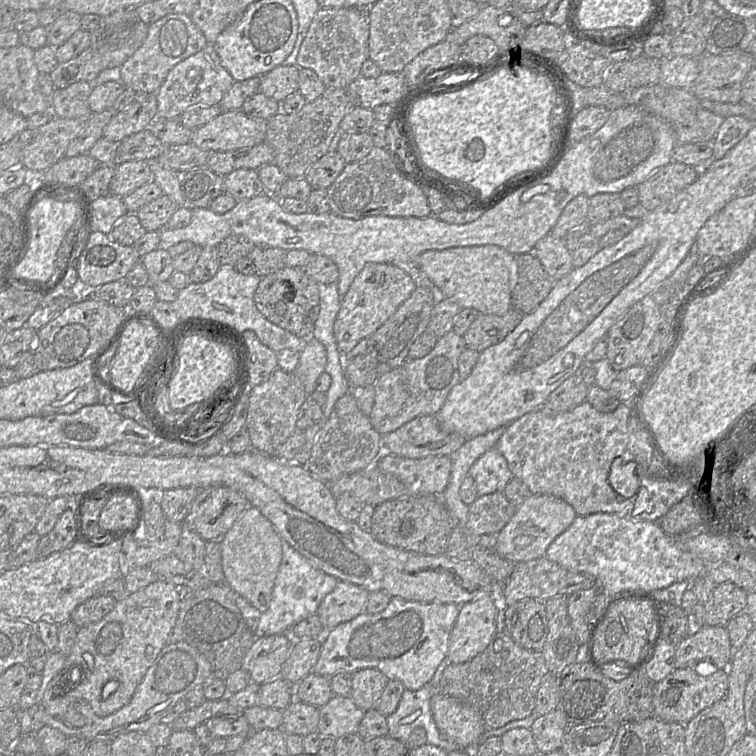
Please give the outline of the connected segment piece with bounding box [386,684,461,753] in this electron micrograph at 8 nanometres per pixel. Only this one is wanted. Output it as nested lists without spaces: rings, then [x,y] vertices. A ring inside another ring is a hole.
[[[428,684],[418,690],[403,692],[396,710],[387,716],[387,736],[406,743],[415,728],[422,728],[428,744],[437,746],[446,752],[461,750],[457,744],[444,738],[439,732],[431,713],[430,702],[436,692]]]

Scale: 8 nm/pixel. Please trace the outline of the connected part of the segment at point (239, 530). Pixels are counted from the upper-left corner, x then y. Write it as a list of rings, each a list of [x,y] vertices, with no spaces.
[[[249,506],[221,539],[224,582],[261,613],[271,601],[273,586],[282,560],[282,543],[273,524],[257,509]]]

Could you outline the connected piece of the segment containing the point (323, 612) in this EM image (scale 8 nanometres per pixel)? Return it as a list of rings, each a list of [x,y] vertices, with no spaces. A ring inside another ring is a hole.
[[[338,581],[336,587],[319,604],[316,615],[325,630],[330,630],[341,623],[350,621],[365,611],[370,592],[355,584]]]

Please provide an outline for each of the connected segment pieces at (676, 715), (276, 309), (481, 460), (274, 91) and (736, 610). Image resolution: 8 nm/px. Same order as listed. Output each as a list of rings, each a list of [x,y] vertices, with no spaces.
[[[699,661],[693,666],[678,667],[664,679],[653,684],[652,717],[686,724],[726,695],[728,668],[718,670],[716,665],[704,662],[706,661]]]
[[[284,266],[278,271],[263,276],[254,294],[254,303],[259,312],[270,322],[297,337],[312,337],[320,310],[318,283],[302,268]]]
[[[495,448],[479,457],[470,467],[468,475],[474,479],[477,497],[503,492],[513,477],[506,459]]]
[[[279,65],[263,75],[259,92],[282,103],[290,95],[299,91],[299,70],[295,65]]]
[[[732,582],[716,584],[705,604],[705,624],[725,626],[734,616],[746,611],[748,593]]]

